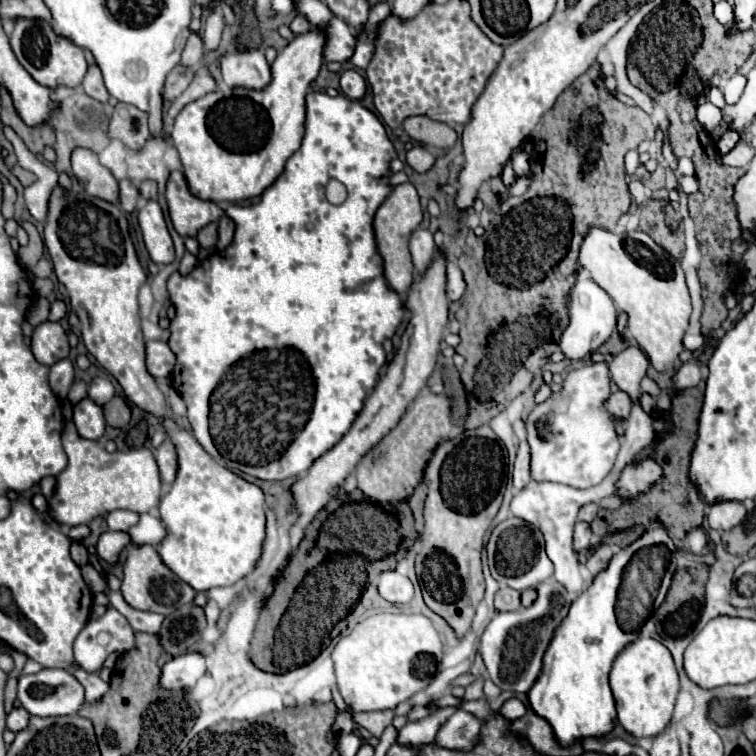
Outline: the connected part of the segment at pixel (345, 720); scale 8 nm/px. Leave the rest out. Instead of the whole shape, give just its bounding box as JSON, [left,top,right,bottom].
[334,714,352,734]

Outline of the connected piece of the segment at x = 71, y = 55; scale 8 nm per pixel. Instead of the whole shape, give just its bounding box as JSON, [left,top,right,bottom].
[10,20,88,88]

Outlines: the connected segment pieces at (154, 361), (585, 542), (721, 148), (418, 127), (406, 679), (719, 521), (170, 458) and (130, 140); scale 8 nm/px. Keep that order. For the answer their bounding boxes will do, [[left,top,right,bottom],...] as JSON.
[[146,340,176,378],[574,522,592,552],[716,128,740,155],[402,116,456,150],[332,614,442,712],[708,502,746,532],[154,440,176,488],[108,102,150,150]]

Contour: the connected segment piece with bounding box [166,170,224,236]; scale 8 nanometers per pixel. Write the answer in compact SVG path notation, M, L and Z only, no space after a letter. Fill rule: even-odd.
M170 172L166 184L166 202L170 220L180 236L196 236L200 228L216 222L224 210L216 202L204 202L190 194L182 172Z

